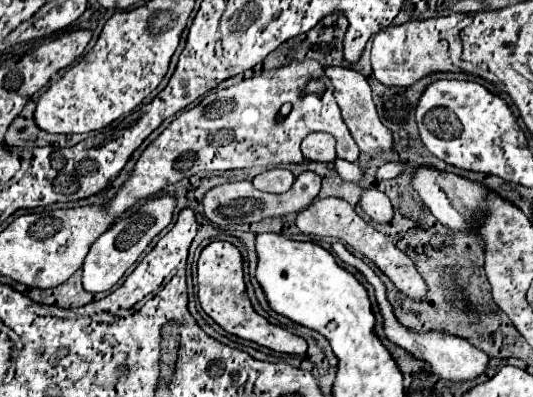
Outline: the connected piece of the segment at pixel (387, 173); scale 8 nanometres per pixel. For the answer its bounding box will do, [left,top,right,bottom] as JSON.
[376,161,404,179]

